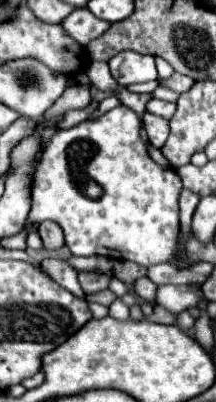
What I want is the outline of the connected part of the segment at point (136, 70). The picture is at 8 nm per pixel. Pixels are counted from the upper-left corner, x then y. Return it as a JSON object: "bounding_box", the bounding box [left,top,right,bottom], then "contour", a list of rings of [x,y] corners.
{"bounding_box":[108,50,158,86],"contour":[[[124,50],[116,56],[112,56],[108,64],[110,64],[110,72],[112,72],[114,80],[122,86],[158,78],[158,72],[154,66],[154,56],[148,56],[148,54]]]}

